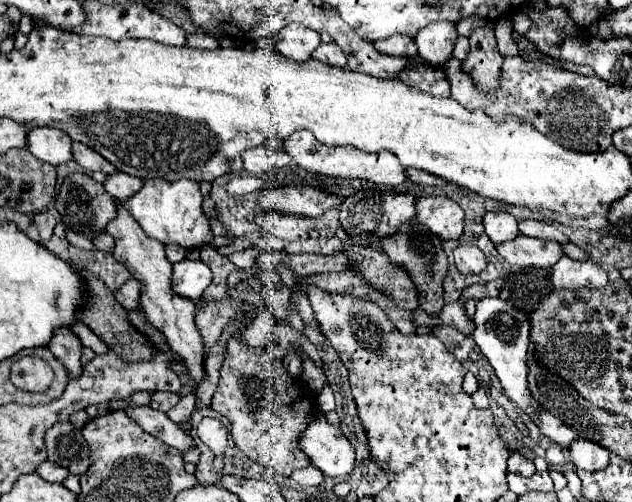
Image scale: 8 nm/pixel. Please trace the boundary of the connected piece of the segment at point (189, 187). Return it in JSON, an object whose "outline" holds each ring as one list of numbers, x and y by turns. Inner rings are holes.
{"outline":[[144,179,144,187,124,201,124,207,132,213,144,233,164,245,174,243,186,249,196,249,202,243,212,241,210,223,202,211,202,191,196,181,180,179,180,181,166,181,166,179]]}

